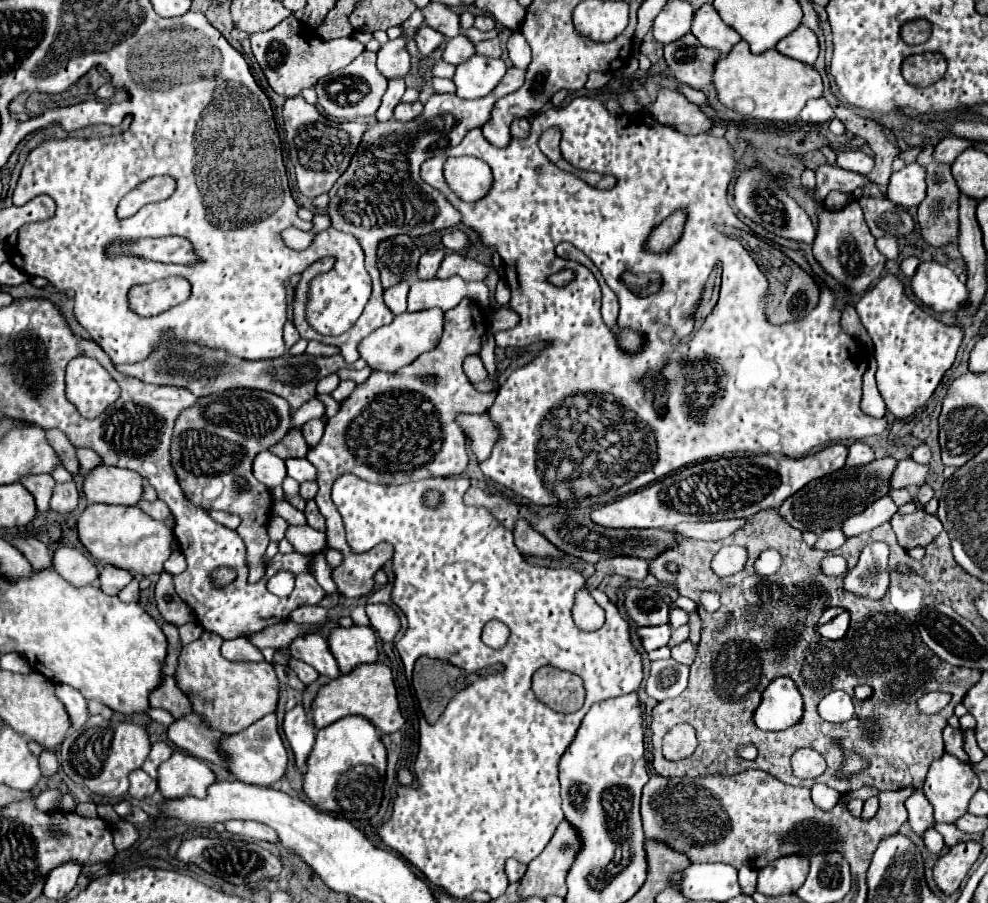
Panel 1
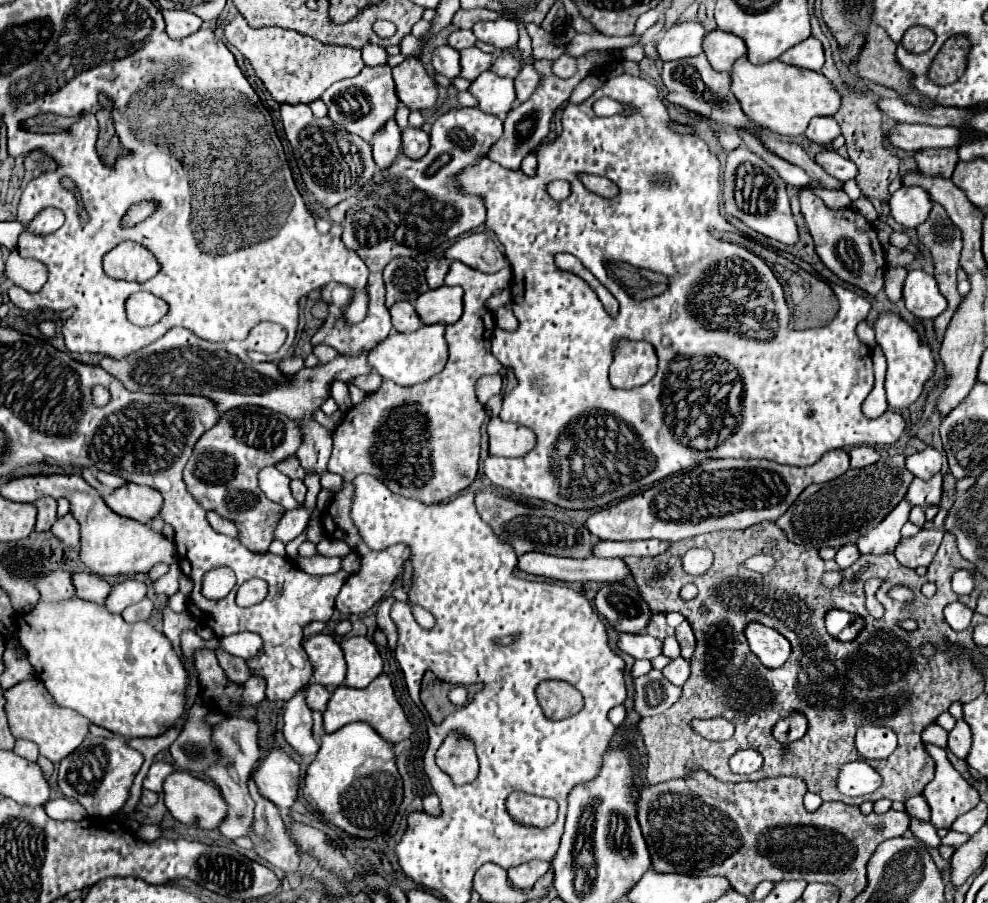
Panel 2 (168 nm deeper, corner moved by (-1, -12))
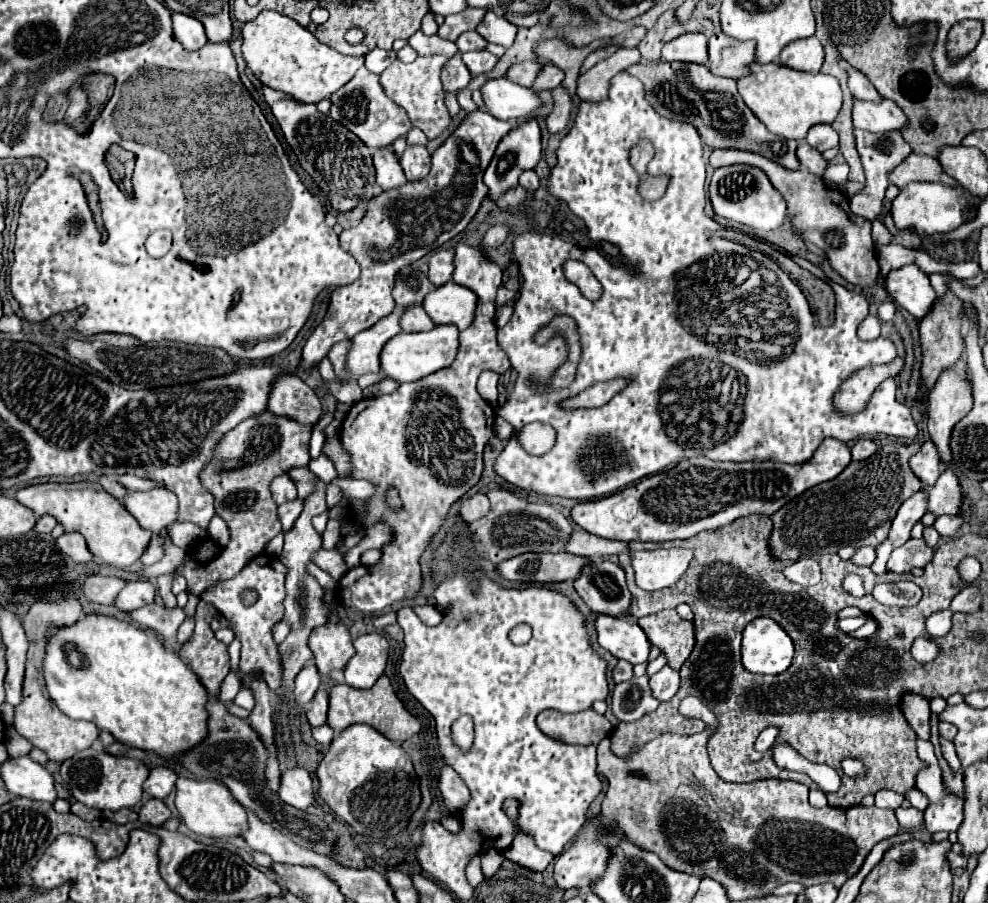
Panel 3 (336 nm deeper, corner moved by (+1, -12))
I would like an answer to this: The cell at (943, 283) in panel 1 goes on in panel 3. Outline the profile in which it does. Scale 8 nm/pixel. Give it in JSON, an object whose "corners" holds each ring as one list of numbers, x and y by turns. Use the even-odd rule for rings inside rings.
{"corners":[[914,264,892,270,884,278,884,284,892,300,918,320,922,320,936,302,936,292,928,274]]}

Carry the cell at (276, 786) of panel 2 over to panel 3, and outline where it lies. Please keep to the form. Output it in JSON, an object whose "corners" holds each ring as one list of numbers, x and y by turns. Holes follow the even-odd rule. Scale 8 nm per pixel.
{"corners":[[296,766,296,768,286,768,282,770,280,776,280,788,278,788,278,796,298,808,298,810,306,810,312,802,314,802,314,782,308,774,308,770]]}

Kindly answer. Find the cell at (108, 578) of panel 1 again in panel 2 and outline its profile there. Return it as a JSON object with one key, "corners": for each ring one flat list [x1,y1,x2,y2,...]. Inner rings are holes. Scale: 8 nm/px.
{"corners":[[126,580,126,582,122,582,122,584,112,588,112,592,110,592,108,600,106,600,106,608,110,612,118,612,120,614,130,604,136,604,142,598,146,598,146,594,148,594,148,586,144,582]]}

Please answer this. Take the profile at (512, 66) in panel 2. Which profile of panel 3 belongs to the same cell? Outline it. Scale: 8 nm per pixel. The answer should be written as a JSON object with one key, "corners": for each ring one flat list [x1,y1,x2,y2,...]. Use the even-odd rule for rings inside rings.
{"corners":[[534,60,518,62,518,64,510,66,510,70,506,72,506,78,508,78,508,80,512,80,512,82,516,82,516,84,520,84,520,86,530,88,540,68,542,68,542,66,540,66,538,62,534,62]]}

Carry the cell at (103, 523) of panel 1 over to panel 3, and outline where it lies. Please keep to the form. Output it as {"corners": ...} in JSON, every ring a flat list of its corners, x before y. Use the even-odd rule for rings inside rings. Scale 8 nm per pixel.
{"corners":[[76,482,76,484,34,484,20,488,16,492,16,500,28,506,36,516,50,514,60,524,64,524,66,532,80,532,90,546,90,552,100,558,104,564,126,568,142,558,146,552,152,532,146,532,132,514,126,512,120,500,112,498,104,492,96,482]]}

